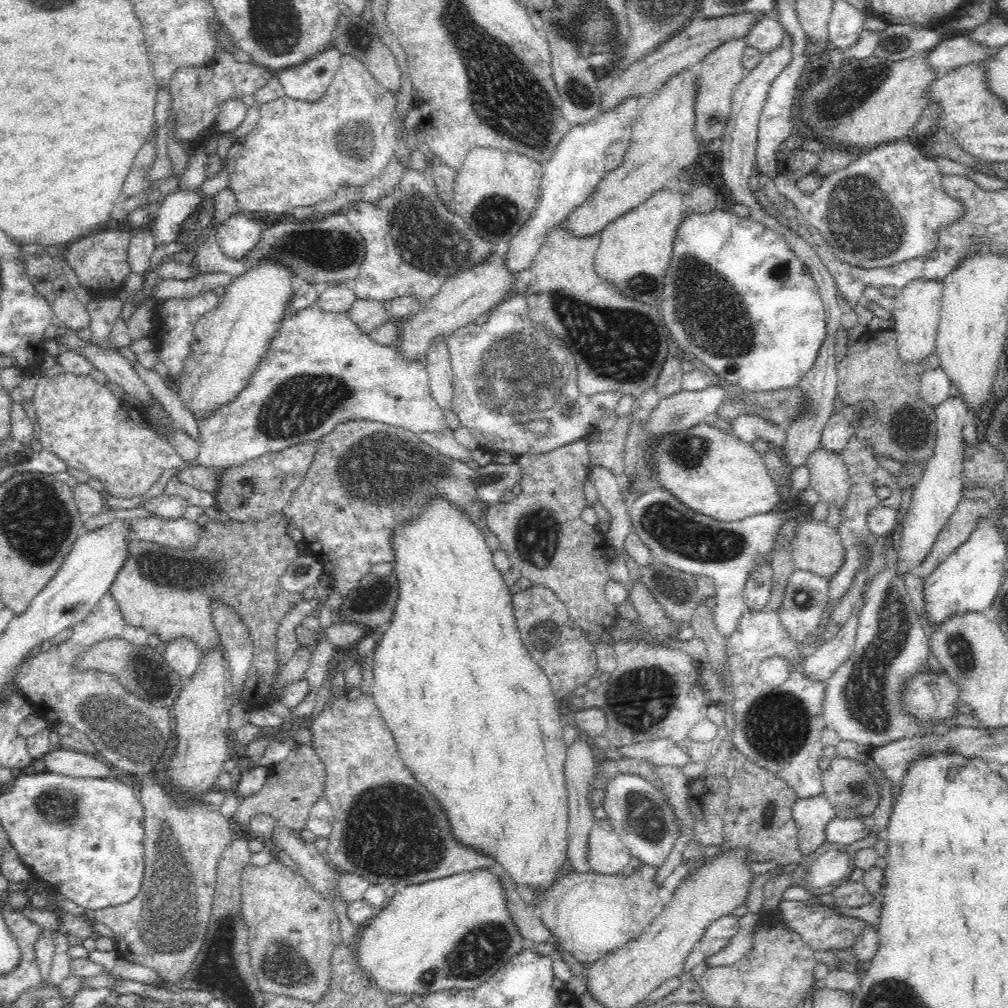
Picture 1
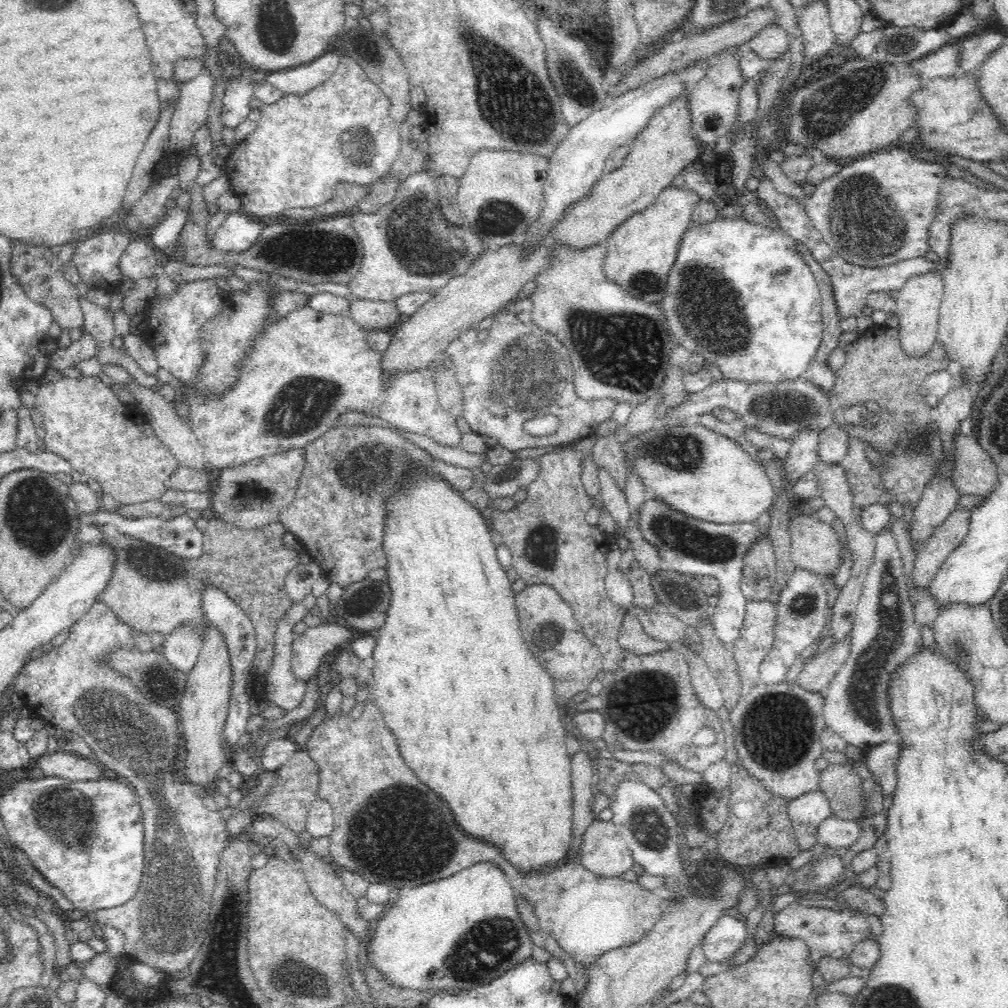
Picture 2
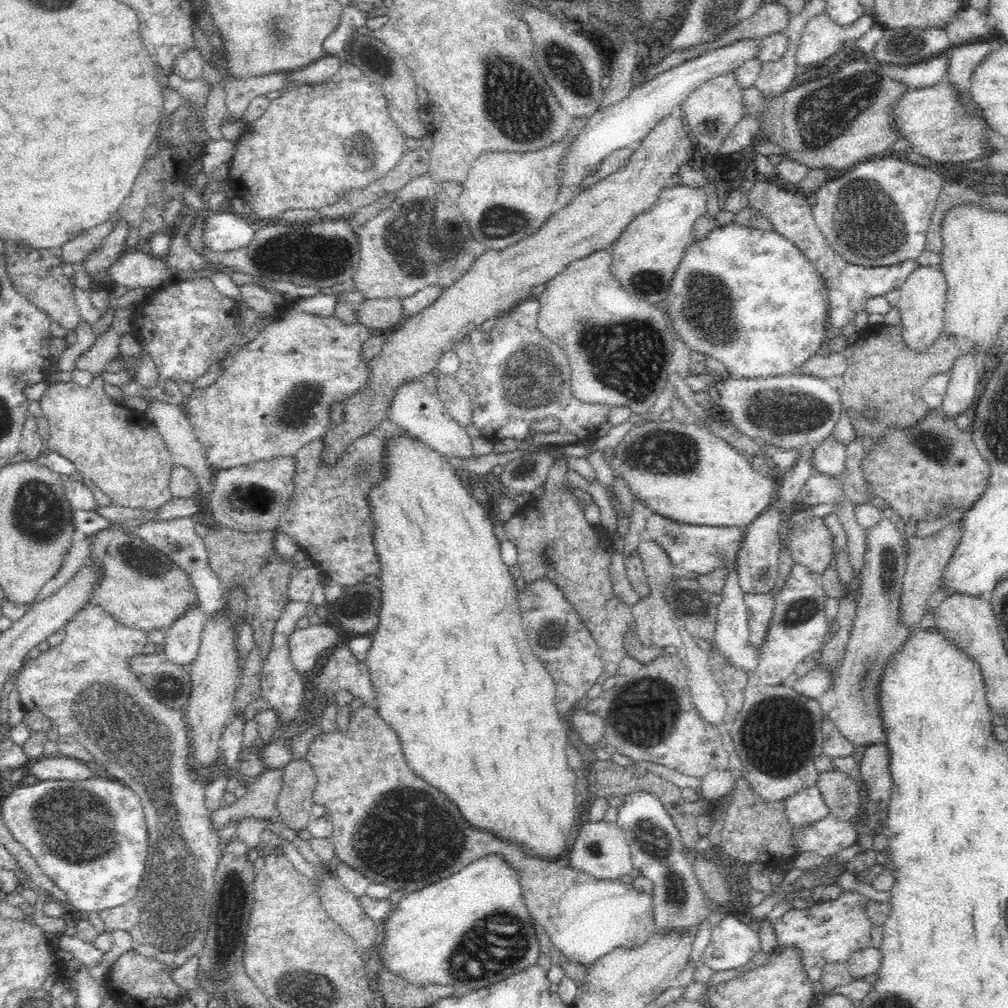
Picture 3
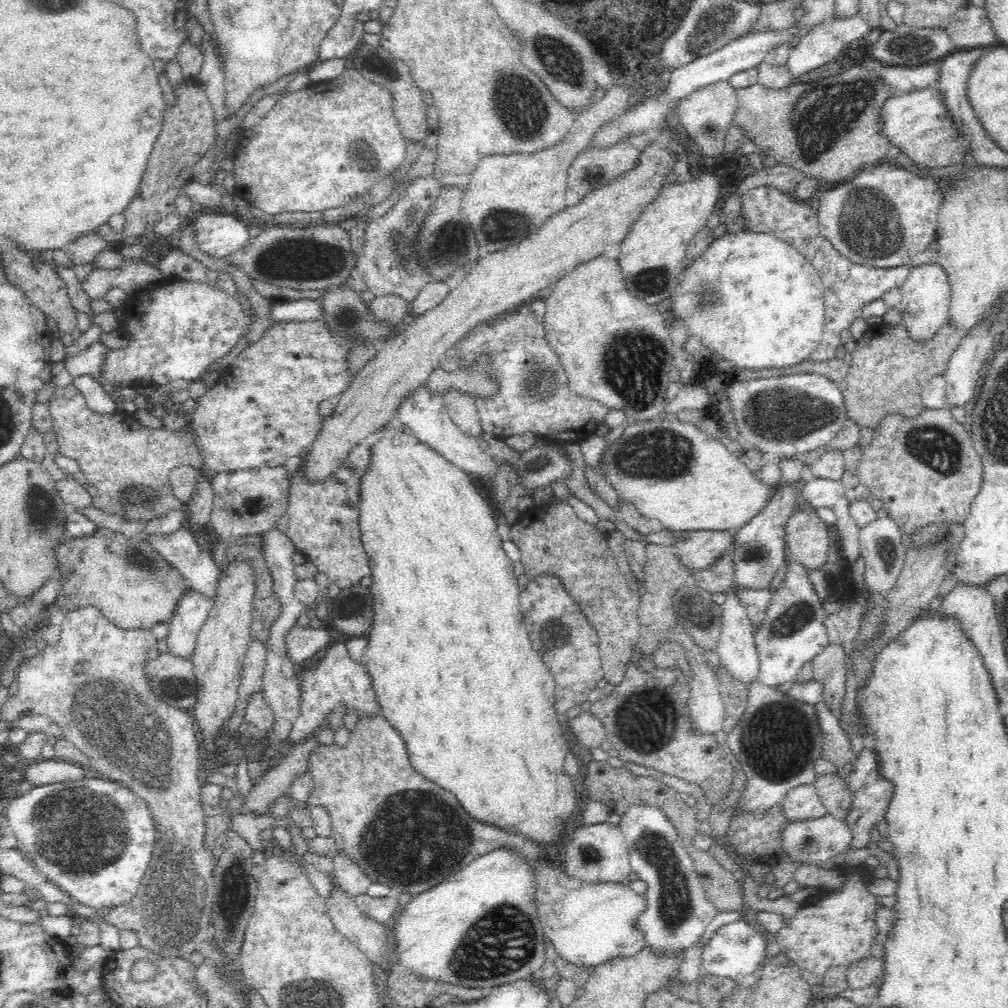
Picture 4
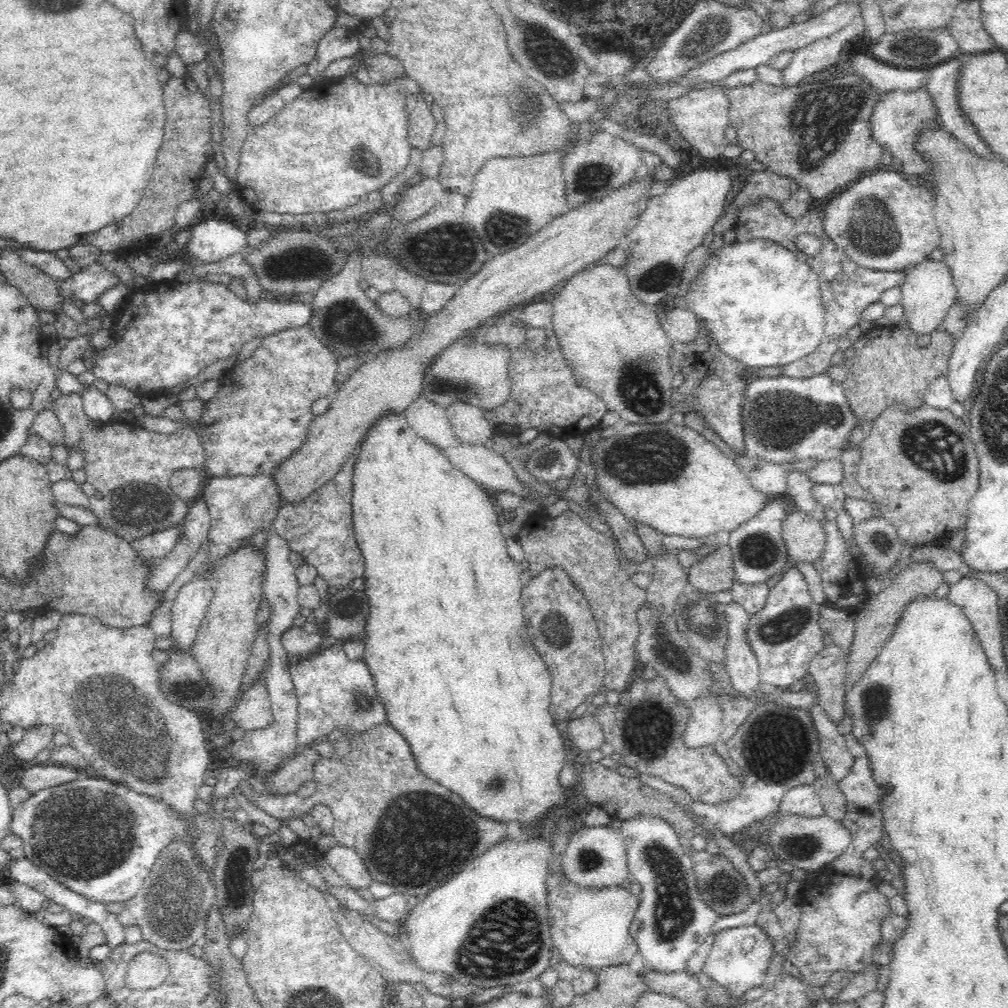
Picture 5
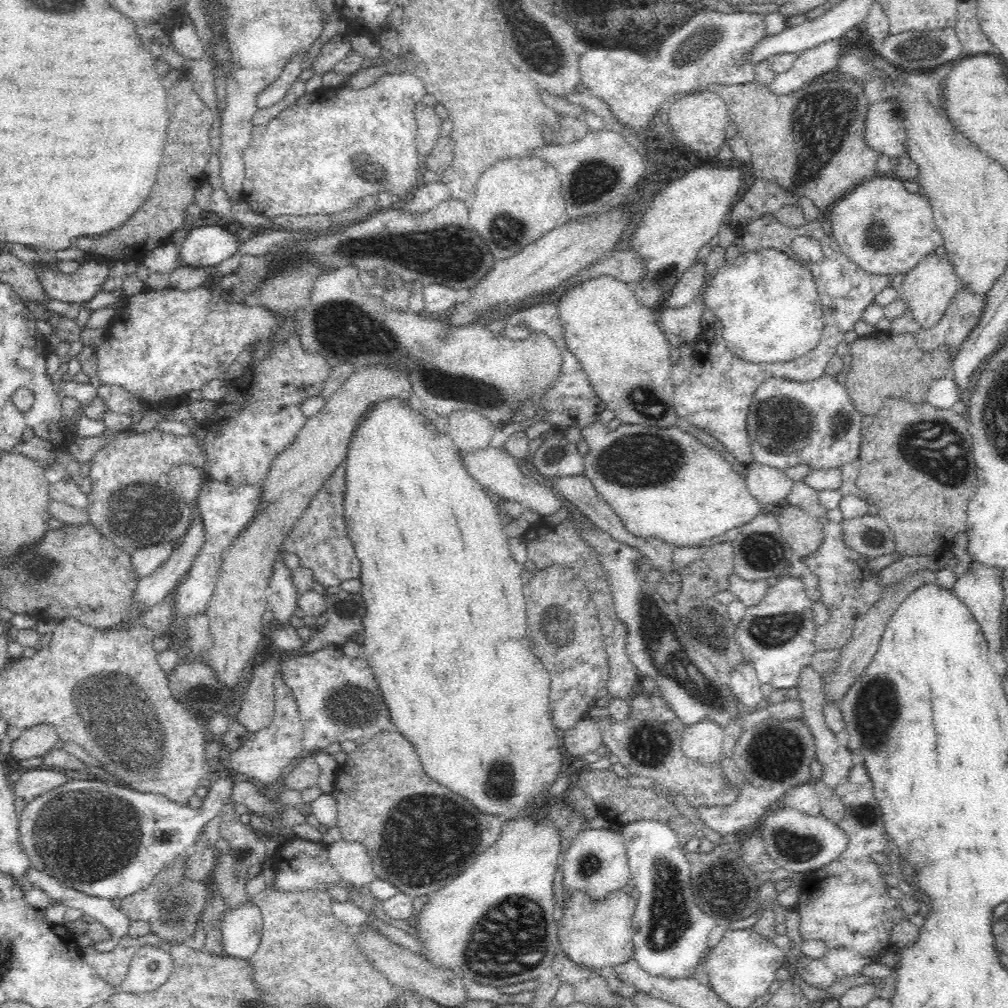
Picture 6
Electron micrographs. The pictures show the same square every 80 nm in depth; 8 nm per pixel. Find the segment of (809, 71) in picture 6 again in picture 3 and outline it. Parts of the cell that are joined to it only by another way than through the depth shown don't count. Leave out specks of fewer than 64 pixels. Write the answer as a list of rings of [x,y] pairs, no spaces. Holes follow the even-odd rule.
[[[826,12],[810,18],[802,30],[796,51],[797,66],[812,66],[834,56],[846,40],[856,40],[870,30],[874,19],[862,15],[856,22],[846,26],[834,23]]]

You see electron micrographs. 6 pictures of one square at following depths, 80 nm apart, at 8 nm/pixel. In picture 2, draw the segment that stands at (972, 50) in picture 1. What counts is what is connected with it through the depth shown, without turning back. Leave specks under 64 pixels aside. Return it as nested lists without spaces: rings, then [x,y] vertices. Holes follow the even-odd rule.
[[[952,40],[942,45],[936,52],[922,57],[917,63],[913,63],[911,72],[915,72],[917,77],[924,81],[958,75],[960,72],[958,64],[960,41]]]

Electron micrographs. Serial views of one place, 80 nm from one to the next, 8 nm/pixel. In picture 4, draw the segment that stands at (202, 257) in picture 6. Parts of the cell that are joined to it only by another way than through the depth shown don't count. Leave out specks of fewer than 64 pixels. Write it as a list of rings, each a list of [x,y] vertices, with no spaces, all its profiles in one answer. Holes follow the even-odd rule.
[[[205,207],[205,211],[195,218],[191,225],[195,227],[198,248],[211,257],[224,260],[224,258],[246,246],[246,243],[250,240],[249,223],[240,214],[232,216],[224,211]]]

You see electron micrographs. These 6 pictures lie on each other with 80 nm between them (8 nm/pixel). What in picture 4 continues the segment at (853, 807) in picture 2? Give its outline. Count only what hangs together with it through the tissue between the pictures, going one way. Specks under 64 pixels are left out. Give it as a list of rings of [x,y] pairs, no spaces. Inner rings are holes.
[[[835,773],[817,775],[814,785],[827,812],[834,818],[844,820],[853,801],[853,794],[847,789],[844,778]]]

